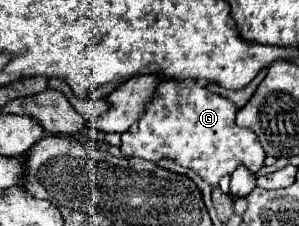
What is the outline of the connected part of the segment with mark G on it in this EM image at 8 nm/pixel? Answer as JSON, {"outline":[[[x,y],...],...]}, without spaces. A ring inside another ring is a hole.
{"outline":[[[164,79],[162,83],[158,83],[150,103],[146,105],[144,115],[122,135],[120,151],[126,157],[140,157],[140,159],[146,159],[152,163],[158,163],[160,159],[170,159],[182,167],[196,171],[208,185],[216,187],[224,175],[232,175],[234,169],[240,165],[244,165],[248,171],[258,171],[264,165],[266,153],[262,151],[258,137],[254,135],[254,131],[238,127],[234,123],[236,111],[238,109],[232,101],[208,91],[206,87],[198,85],[192,79],[184,79],[184,81],[174,81],[174,79],[166,81]]]}

